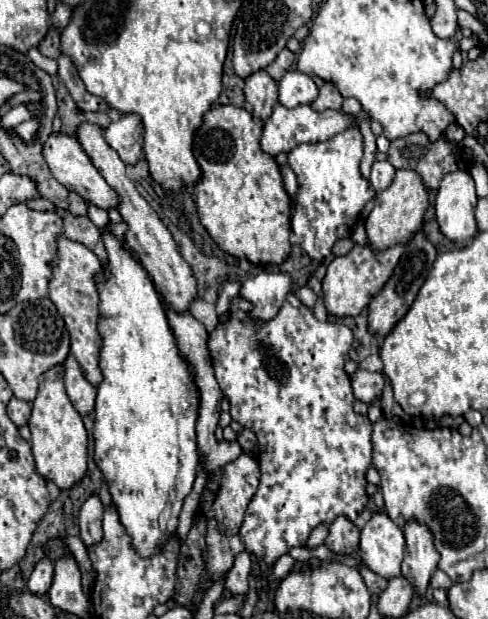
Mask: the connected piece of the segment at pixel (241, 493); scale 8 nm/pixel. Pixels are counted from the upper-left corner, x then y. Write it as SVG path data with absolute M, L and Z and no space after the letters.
M242 453L236 461L224 467L222 485L218 497L214 501L214 521L222 535L236 535L242 521L244 511L258 489L260 469L252 455Z

